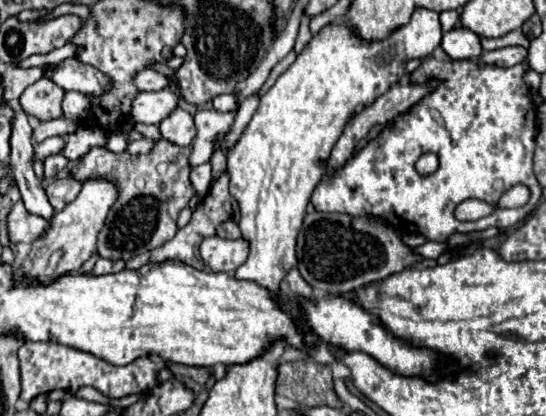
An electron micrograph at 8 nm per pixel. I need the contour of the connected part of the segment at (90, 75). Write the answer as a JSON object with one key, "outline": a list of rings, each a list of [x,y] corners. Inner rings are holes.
{"outline":[[[66,59],[58,65],[44,65],[44,77],[52,79],[64,91],[76,91],[76,87],[80,87],[80,93],[84,95],[100,95],[100,91],[108,87],[108,79],[104,79],[96,67],[84,65],[78,59]]]}

